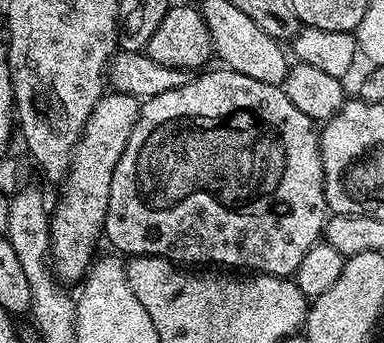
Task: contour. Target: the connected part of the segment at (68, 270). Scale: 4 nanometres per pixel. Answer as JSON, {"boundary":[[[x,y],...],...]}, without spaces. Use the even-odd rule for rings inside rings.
{"boundary":[[[106,91],[101,100],[91,110],[91,118],[87,118],[87,126],[71,154],[69,172],[65,179],[60,181],[61,197],[57,200],[57,209],[54,207],[49,222],[49,255],[53,275],[66,285],[73,286],[86,279],[87,273],[95,259],[93,247],[97,239],[102,239],[107,218],[107,202],[111,198],[111,178],[115,166],[119,166],[119,158],[131,138],[131,130],[135,130],[135,122],[141,113],[142,101],[135,96],[128,96],[122,92]]]}

